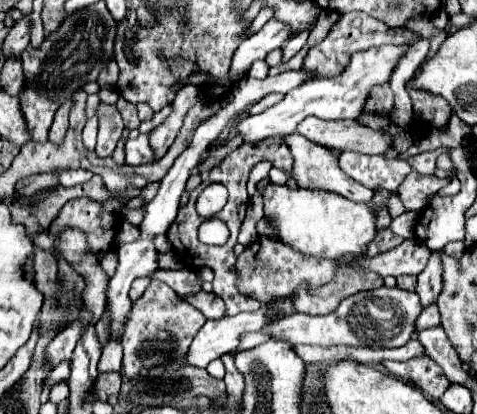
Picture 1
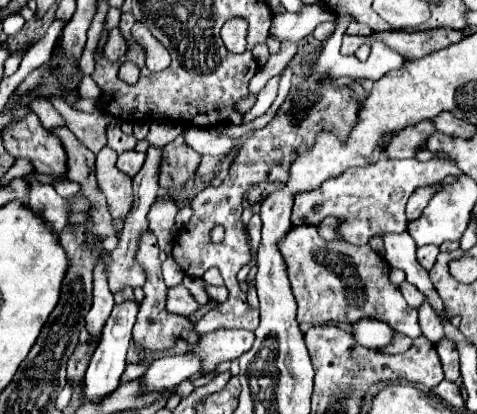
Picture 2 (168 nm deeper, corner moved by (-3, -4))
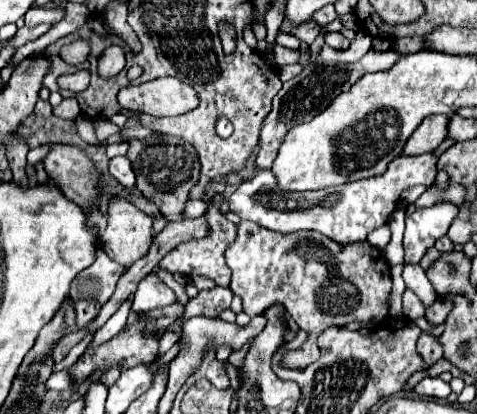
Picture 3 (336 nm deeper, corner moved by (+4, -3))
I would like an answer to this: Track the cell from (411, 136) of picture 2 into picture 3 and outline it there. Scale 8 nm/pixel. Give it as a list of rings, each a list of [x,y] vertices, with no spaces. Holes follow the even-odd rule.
[[[429,115],[409,137],[405,145],[405,155],[421,155],[435,151],[449,137],[449,115]]]

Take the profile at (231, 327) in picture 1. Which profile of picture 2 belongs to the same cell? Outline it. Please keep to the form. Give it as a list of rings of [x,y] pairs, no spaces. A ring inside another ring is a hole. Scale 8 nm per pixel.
[[[186,352],[180,356],[162,356],[142,376],[146,390],[162,390],[180,384],[182,380],[198,374],[202,368],[202,358],[198,354]]]

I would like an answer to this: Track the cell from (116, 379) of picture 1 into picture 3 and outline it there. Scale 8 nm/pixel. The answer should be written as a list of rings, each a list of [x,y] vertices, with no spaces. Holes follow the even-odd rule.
[[[215,287],[209,291],[201,291],[195,299],[191,299],[185,305],[185,315],[181,319],[185,321],[193,315],[219,317],[219,313],[231,305],[231,299],[233,299],[233,293],[229,291],[229,287]]]

